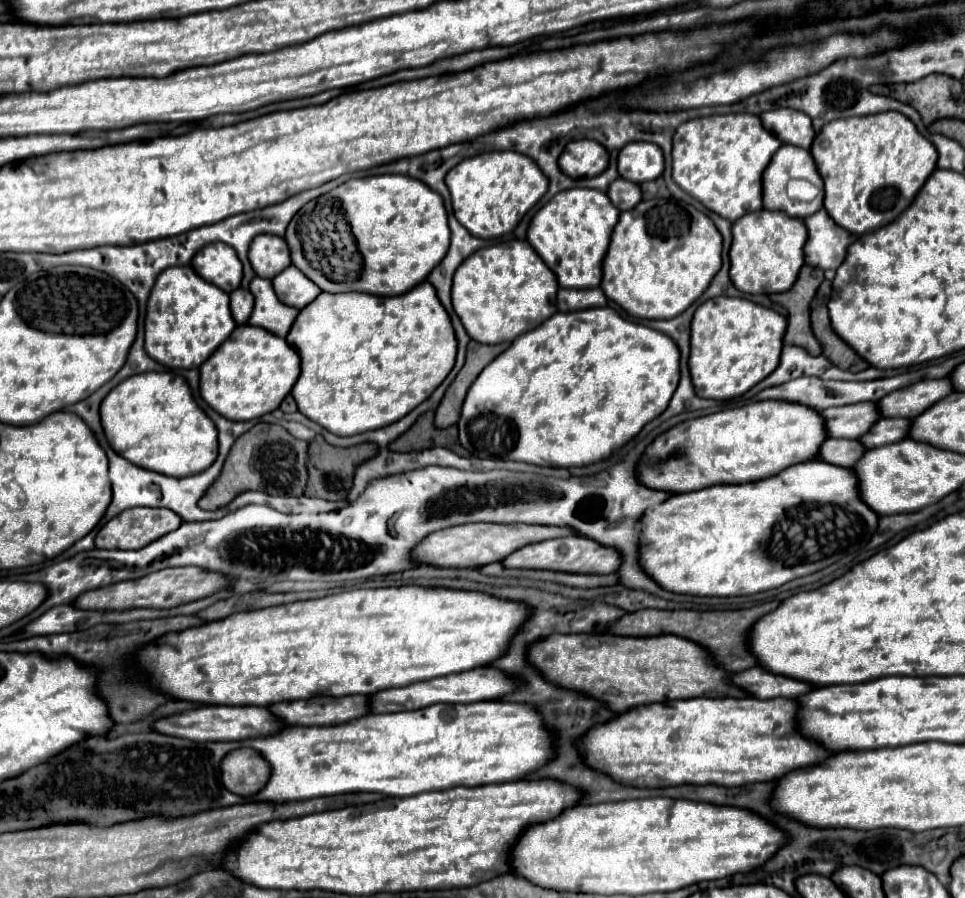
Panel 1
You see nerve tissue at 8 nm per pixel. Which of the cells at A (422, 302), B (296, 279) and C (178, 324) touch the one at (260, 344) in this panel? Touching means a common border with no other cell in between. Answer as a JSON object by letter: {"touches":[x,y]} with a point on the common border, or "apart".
{"A":{"touches":[300,362]},"B":"apart","C":{"touches":[217,347]}}

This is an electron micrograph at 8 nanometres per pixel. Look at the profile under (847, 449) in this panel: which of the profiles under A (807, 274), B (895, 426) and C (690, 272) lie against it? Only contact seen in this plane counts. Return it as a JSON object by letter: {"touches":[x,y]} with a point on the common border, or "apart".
{"A":"apart","B":{"touches":[863,443]},"C":"apart"}

